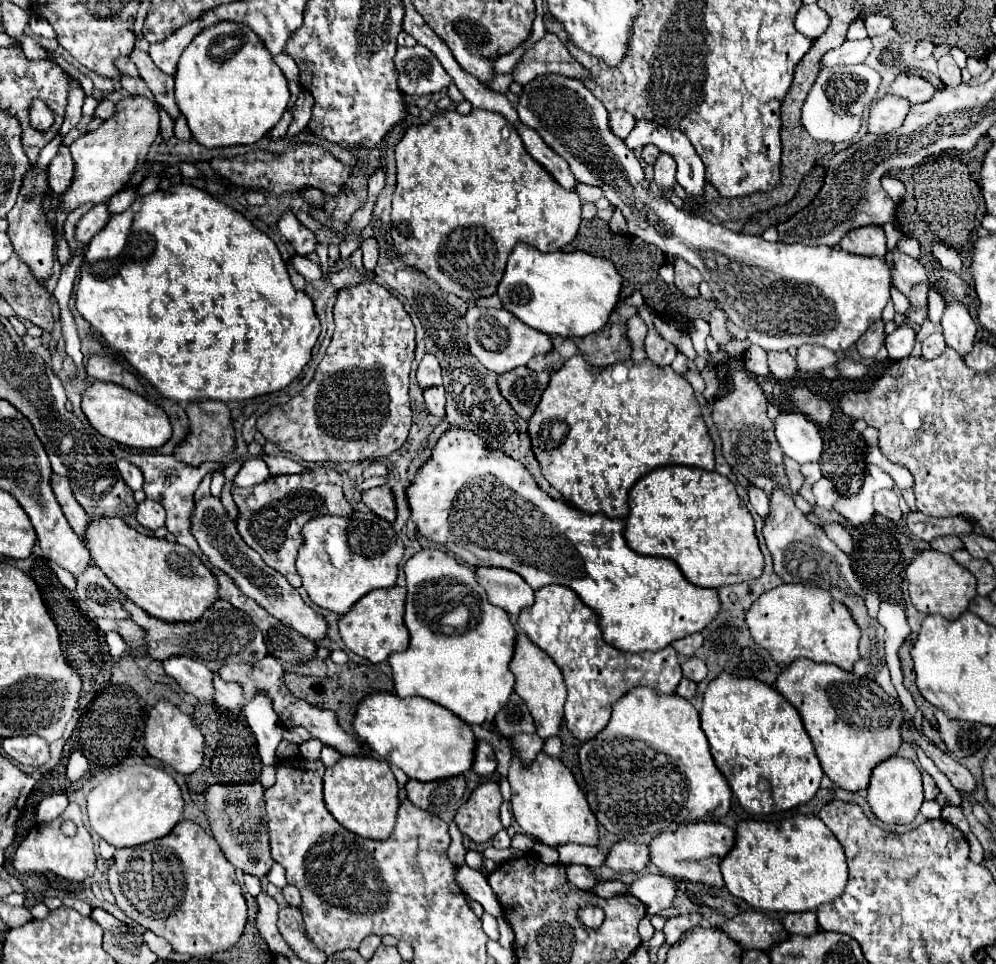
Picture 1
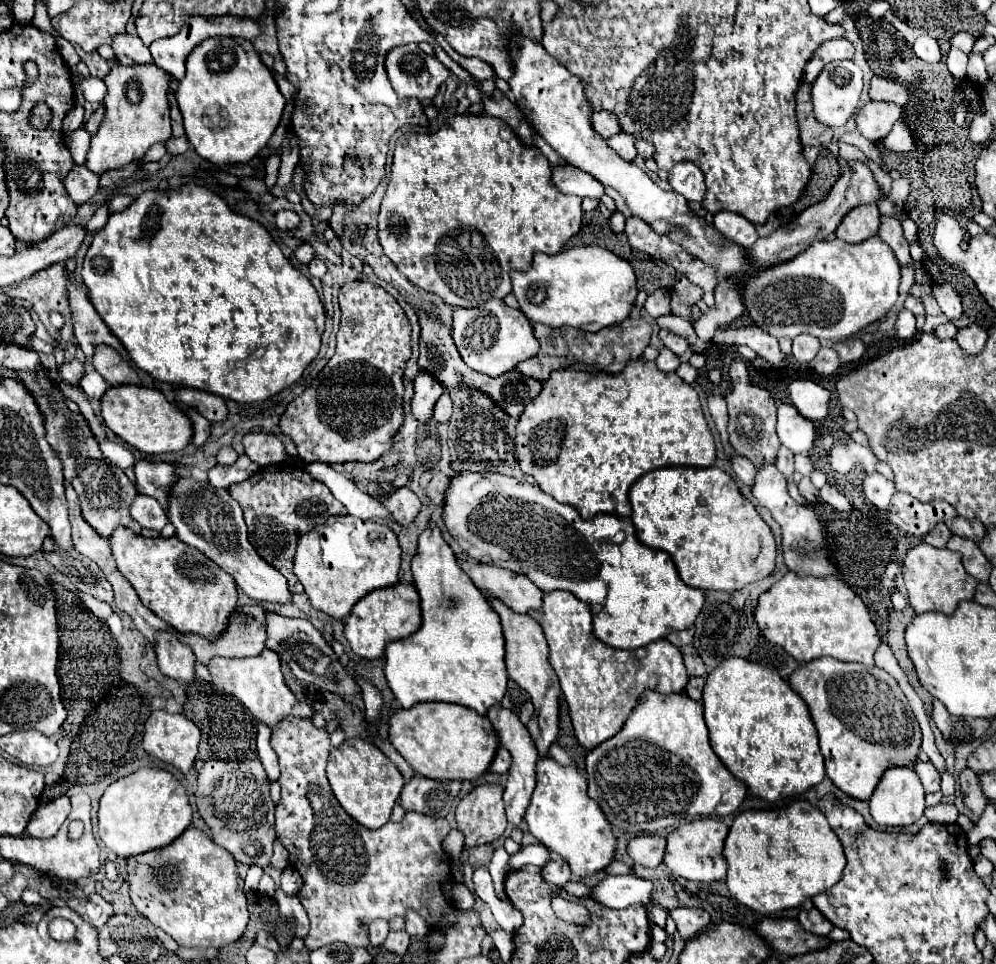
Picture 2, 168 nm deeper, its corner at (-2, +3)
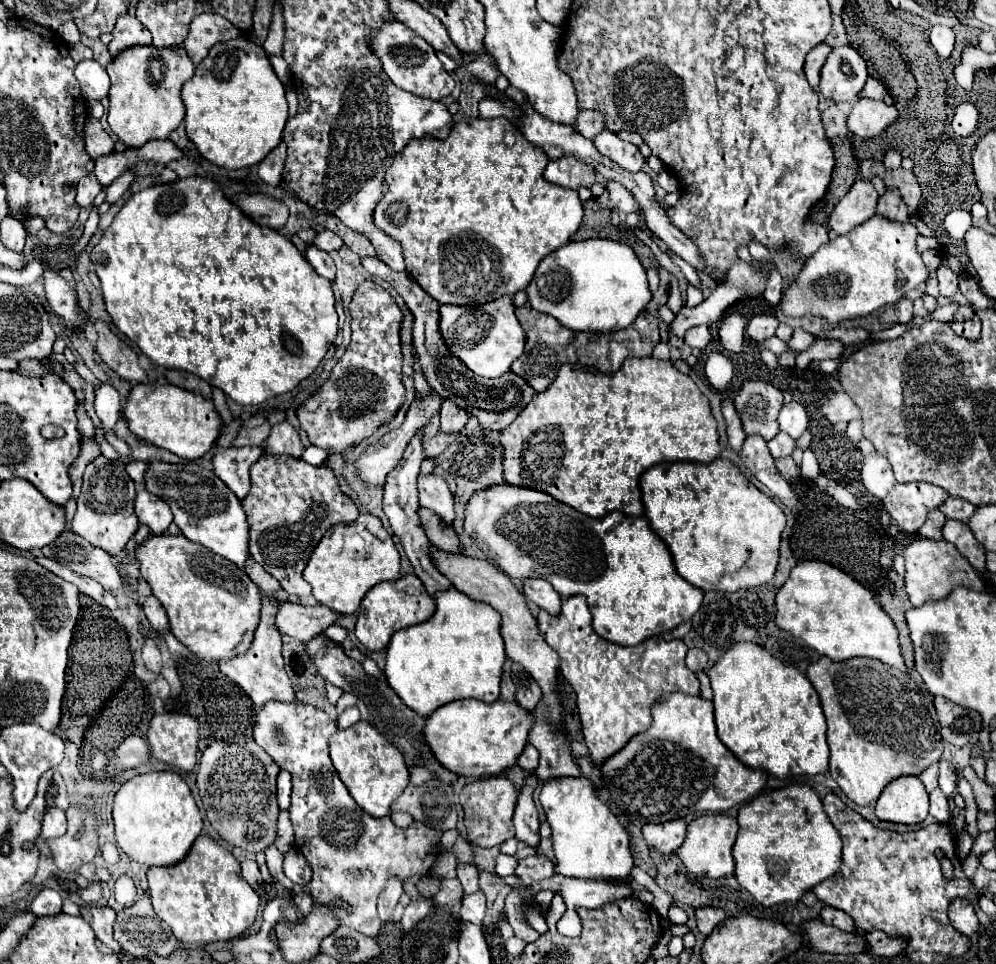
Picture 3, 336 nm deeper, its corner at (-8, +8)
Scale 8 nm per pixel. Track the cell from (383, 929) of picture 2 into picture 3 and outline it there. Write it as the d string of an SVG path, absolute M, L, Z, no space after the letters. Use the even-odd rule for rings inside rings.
M393 876L393 880L389 878L389 882L385 884L383 892L379 894L379 902L377 902L379 918L381 918L383 922L391 920L393 908L395 908L395 904L397 904L397 900L399 900L401 894L403 894L403 884L401 884L401 880L395 878L395 876Z

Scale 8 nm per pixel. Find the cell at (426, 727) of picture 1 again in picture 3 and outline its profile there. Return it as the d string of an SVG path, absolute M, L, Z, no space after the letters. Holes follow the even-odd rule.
M455 700L451 704L441 706L437 712L433 712L427 718L425 724L425 738L429 740L429 746L433 748L437 760L441 760L451 772L471 778L481 776L493 776L509 770L517 764L517 758L521 756L523 748L529 744L529 732L533 728L533 716L529 710L521 708L517 702L509 700L495 700L493 704L485 704L479 700Z

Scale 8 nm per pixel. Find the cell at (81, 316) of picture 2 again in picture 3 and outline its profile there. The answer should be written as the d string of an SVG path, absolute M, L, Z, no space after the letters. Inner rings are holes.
M95 428L95 441L99 444L102 454L110 461L115 462L119 459L116 450L106 441L103 432L99 428Z

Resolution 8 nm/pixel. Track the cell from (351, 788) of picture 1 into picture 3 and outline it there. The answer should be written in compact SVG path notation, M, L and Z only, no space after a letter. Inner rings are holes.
M359 720L357 724L337 730L331 740L331 760L333 766L351 792L353 800L371 816L381 818L389 814L391 804L403 794L403 790L409 784L409 772L405 768L405 762L401 760L401 752L393 748L369 722Z

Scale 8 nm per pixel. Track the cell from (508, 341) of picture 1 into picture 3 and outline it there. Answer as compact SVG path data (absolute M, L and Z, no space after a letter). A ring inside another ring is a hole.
M501 296L477 308L443 304L439 308L439 316L439 332L449 350L477 376L499 378L509 372L509 366L525 348L525 332L513 312L513 300L509 296Z

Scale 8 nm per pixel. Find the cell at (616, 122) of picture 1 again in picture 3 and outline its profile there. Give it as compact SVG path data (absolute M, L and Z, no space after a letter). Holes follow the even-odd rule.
M579 110L575 130L581 132L581 136L593 140L601 130L605 130L605 118L597 110Z

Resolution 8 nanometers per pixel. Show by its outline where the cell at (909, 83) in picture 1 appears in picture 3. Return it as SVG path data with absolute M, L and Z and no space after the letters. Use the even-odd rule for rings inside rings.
M869 78L867 84L863 86L863 90L859 92L861 98L873 98L873 100L881 100L885 104L893 104L893 98L889 96L889 92L885 90L885 86L877 80L877 78Z

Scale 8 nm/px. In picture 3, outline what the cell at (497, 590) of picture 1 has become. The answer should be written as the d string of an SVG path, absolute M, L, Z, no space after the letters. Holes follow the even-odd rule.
M523 580L523 588L525 596L533 600L541 610L547 610L553 616L561 614L561 596L547 580Z

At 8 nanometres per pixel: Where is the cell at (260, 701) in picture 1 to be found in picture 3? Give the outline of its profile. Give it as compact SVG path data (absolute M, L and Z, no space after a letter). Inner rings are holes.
M281 770L277 778L277 802L279 810L289 810L289 794L291 794L291 776Z

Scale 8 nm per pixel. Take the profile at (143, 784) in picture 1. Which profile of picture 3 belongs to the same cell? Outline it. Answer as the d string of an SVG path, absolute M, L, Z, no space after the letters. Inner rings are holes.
M147 772L125 782L113 806L115 838L121 850L145 866L175 866L203 830L203 818L185 780L175 772Z

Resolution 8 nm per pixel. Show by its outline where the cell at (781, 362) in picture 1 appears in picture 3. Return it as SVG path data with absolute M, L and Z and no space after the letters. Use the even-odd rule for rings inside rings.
M759 314L755 318L751 318L749 326L747 326L747 336L753 340L753 342L763 342L765 338L771 338L777 330L779 322L775 316L771 314Z

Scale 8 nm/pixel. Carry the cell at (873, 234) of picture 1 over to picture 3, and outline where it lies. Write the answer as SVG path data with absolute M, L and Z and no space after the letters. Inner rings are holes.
M857 180L829 216L829 228L837 234L847 234L875 214L877 198L879 194L875 192L871 182Z

